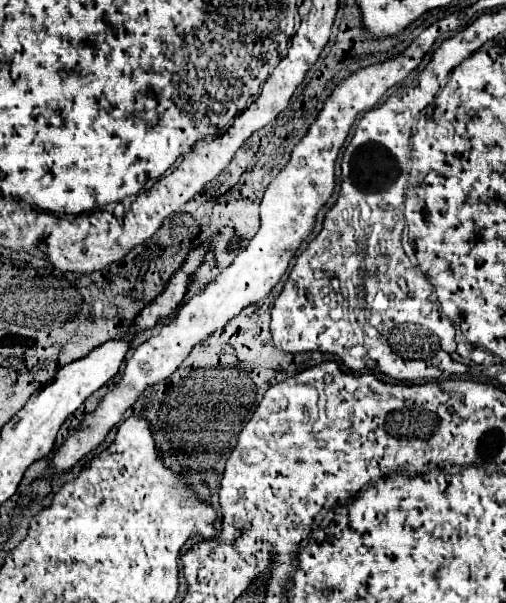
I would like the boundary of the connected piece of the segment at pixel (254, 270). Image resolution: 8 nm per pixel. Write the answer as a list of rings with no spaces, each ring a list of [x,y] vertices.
[[[445,16],[443,20],[431,24],[427,30],[423,30],[423,32],[421,32],[401,54],[397,54],[395,58],[389,58],[389,60],[385,60],[385,62],[377,62],[377,64],[371,64],[371,66],[363,66],[363,68],[359,68],[357,72],[349,74],[343,82],[339,82],[339,84],[333,88],[331,96],[325,100],[321,112],[317,114],[315,122],[309,126],[307,134],[295,144],[295,148],[293,148],[293,152],[291,152],[291,158],[289,158],[289,162],[285,164],[285,168],[283,168],[283,170],[271,180],[271,184],[267,186],[267,190],[265,190],[265,194],[263,194],[263,200],[261,200],[261,228],[259,228],[259,232],[253,236],[253,240],[249,242],[249,246],[233,260],[233,264],[231,264],[225,272],[221,272],[221,274],[205,288],[205,292],[201,292],[201,294],[193,296],[191,300],[187,300],[187,302],[179,308],[177,316],[175,316],[167,326],[163,326],[163,330],[161,330],[157,336],[153,336],[151,340],[143,342],[143,344],[133,352],[133,356],[125,362],[123,378],[119,380],[119,384],[115,386],[115,390],[103,398],[103,402],[99,404],[99,408],[97,408],[91,416],[85,416],[85,418],[83,418],[83,422],[81,422],[81,432],[75,434],[75,436],[69,436],[67,442],[57,450],[57,454],[55,454],[55,458],[53,458],[53,466],[55,466],[55,468],[59,468],[59,470],[69,470],[79,458],[83,458],[87,452],[95,450],[95,448],[105,440],[105,434],[121,420],[123,412],[137,400],[137,396],[139,396],[147,386],[159,384],[159,382],[163,382],[167,376],[171,376],[171,374],[179,368],[179,364],[187,358],[187,354],[191,352],[191,348],[193,348],[195,344],[203,342],[213,330],[223,328],[233,316],[239,314],[241,308],[259,302],[261,298],[265,298],[265,296],[271,292],[271,288],[273,288],[273,286],[279,282],[279,278],[285,274],[285,270],[287,270],[287,266],[289,266],[289,260],[293,258],[295,250],[301,246],[301,242],[307,238],[307,234],[313,230],[313,222],[315,222],[317,210],[319,210],[319,208],[331,198],[331,194],[333,194],[333,188],[335,188],[335,158],[337,158],[337,154],[339,154],[339,150],[341,150],[341,146],[343,146],[343,142],[345,142],[345,138],[347,138],[347,134],[349,134],[349,130],[351,130],[355,118],[357,118],[363,110],[371,110],[371,108],[377,104],[377,100],[387,92],[387,88],[391,88],[393,84],[401,82],[413,68],[417,68],[417,64],[423,60],[423,56],[431,50],[433,42],[435,42],[443,32],[447,32],[447,30],[459,30],[459,26],[461,26],[461,22],[457,20],[457,16]]]

